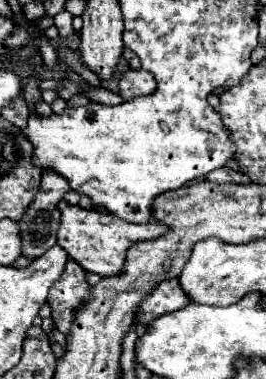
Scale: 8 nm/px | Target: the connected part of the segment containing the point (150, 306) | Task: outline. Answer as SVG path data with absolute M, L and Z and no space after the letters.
M167 279L163 283L159 283L153 291L149 301L141 303L141 311L137 315L137 323L147 325L149 321L153 321L155 317L167 313L167 311L175 311L179 307L189 305L189 297L181 291L179 281L177 279Z

